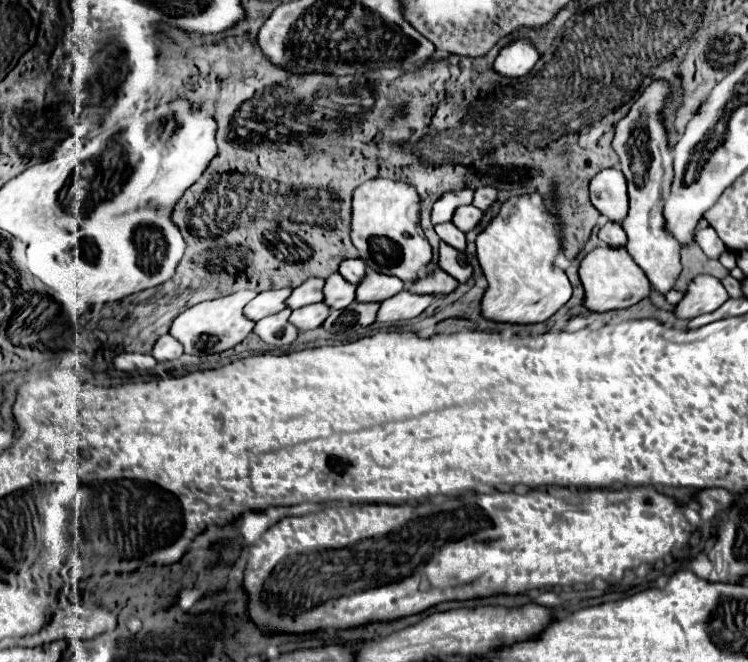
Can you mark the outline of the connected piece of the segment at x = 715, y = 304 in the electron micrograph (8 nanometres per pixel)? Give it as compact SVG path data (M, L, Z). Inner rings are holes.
M699 275L689 283L683 299L675 305L673 313L679 319L693 319L697 315L719 309L727 299L729 295L719 279L711 275Z

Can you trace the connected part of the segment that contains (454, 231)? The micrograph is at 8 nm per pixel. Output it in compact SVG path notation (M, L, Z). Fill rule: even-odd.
M451 221L449 223L441 223L441 225L435 225L435 231L437 235L451 247L459 249L459 251L465 251L465 233L459 231Z

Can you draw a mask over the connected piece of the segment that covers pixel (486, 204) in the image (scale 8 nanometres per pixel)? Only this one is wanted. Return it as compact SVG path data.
M487 187L487 189L477 189L475 191L475 199L473 199L473 205L481 211L487 211L493 203L497 201L497 191Z

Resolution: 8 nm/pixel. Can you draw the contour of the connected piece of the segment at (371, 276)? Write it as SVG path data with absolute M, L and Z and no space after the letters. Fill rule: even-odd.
M367 273L363 281L357 285L357 301L359 303L381 303L399 291L403 291L403 283L397 277L383 273Z

